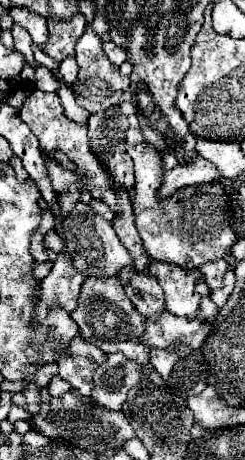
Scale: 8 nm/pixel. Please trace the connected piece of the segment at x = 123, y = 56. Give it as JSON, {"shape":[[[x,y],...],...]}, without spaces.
{"shape":[[[107,42],[107,44],[103,44],[103,50],[105,50],[107,58],[109,58],[109,60],[111,60],[115,66],[121,66],[121,64],[127,60],[127,52],[125,52],[123,48],[115,46],[113,42]]]}

